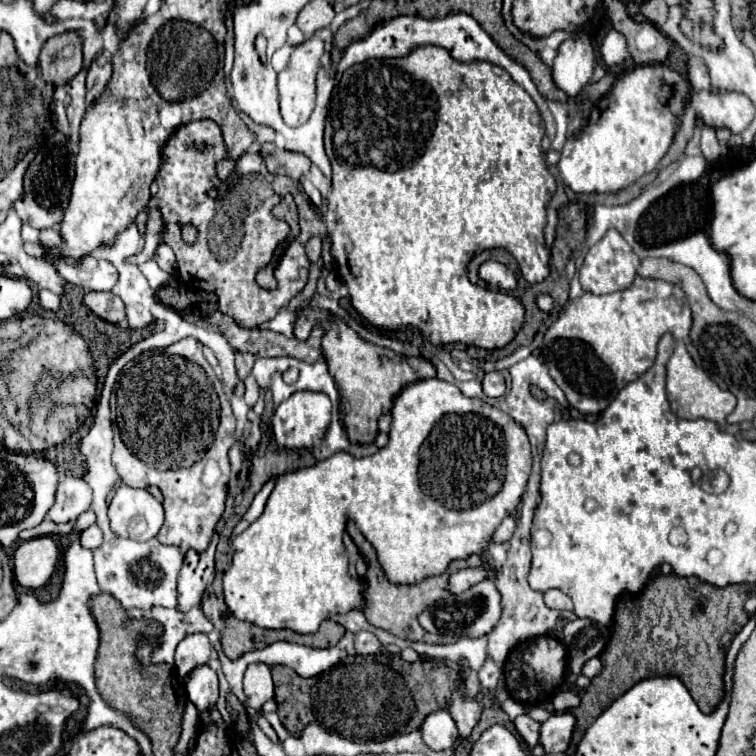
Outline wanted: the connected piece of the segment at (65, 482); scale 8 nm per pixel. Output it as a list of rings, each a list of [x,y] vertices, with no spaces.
[[[64,476],[58,482],[54,506],[48,510],[48,516],[54,522],[68,522],[78,518],[84,510],[90,508],[92,488],[78,476]]]

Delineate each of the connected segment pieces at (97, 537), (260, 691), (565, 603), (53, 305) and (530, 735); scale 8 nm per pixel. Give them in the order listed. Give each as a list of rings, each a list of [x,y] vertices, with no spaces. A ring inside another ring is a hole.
[[[94,524],[90,528],[86,528],[82,534],[80,534],[80,544],[84,544],[84,548],[98,548],[102,544],[102,530]]]
[[[254,662],[246,668],[244,674],[244,694],[248,696],[248,706],[260,710],[266,700],[274,696],[274,684],[270,668],[262,662]]]
[[[546,590],[544,592],[544,602],[548,608],[556,608],[556,610],[572,610],[572,600],[560,592],[560,590]]]
[[[40,290],[40,304],[46,308],[46,310],[58,310],[60,306],[60,298],[50,292],[50,290]]]
[[[522,714],[514,720],[514,726],[518,730],[518,734],[524,738],[524,742],[534,748],[538,744],[538,736],[540,736],[540,724],[534,722],[528,714]]]

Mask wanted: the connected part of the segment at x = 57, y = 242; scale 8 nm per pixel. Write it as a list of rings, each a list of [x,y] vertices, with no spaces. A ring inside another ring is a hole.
[[[48,228],[48,230],[42,230],[40,232],[40,242],[46,246],[46,248],[60,248],[64,244],[62,240],[62,234],[58,228]]]

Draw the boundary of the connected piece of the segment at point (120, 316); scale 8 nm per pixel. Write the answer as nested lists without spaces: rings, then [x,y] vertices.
[[[88,292],[84,296],[84,304],[102,320],[112,322],[112,324],[120,324],[126,322],[126,312],[124,312],[124,304],[118,296],[114,296],[112,292]]]

